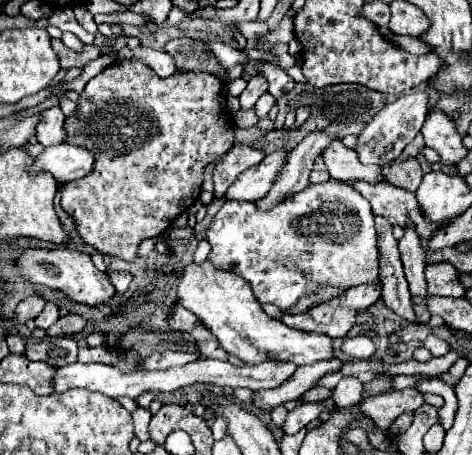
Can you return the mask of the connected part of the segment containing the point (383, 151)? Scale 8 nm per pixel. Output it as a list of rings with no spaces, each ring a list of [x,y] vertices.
[[[416,92],[416,94],[408,94],[398,98],[396,102],[386,104],[374,118],[372,122],[362,130],[362,134],[358,136],[356,142],[356,154],[360,158],[362,164],[376,164],[376,166],[386,166],[390,162],[394,162],[402,150],[416,138],[416,134],[420,132],[426,114],[428,114],[428,94],[426,92]]]

